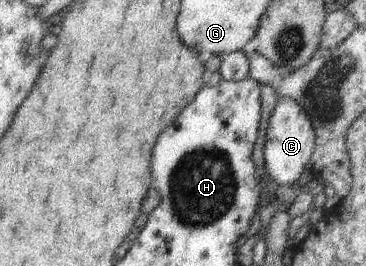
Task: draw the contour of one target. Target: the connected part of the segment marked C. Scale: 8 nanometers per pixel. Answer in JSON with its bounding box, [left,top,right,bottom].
[265,97,316,184]

